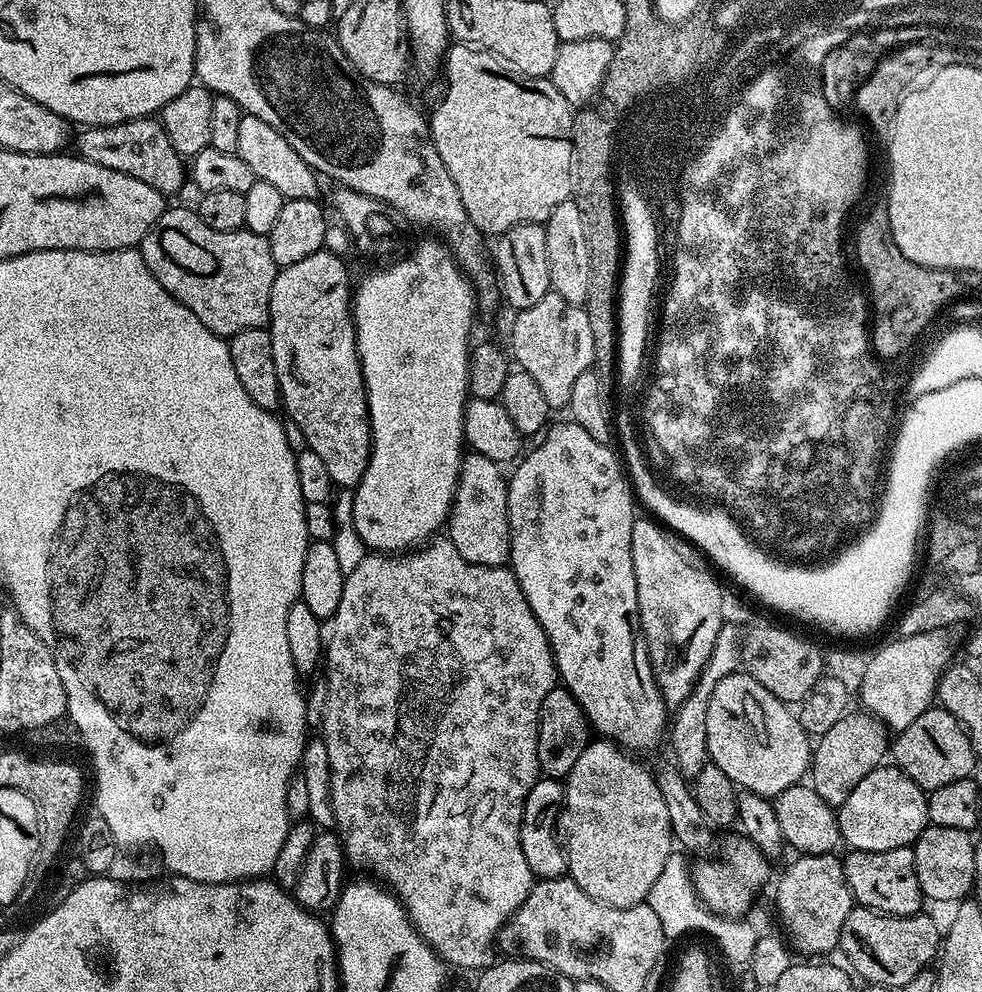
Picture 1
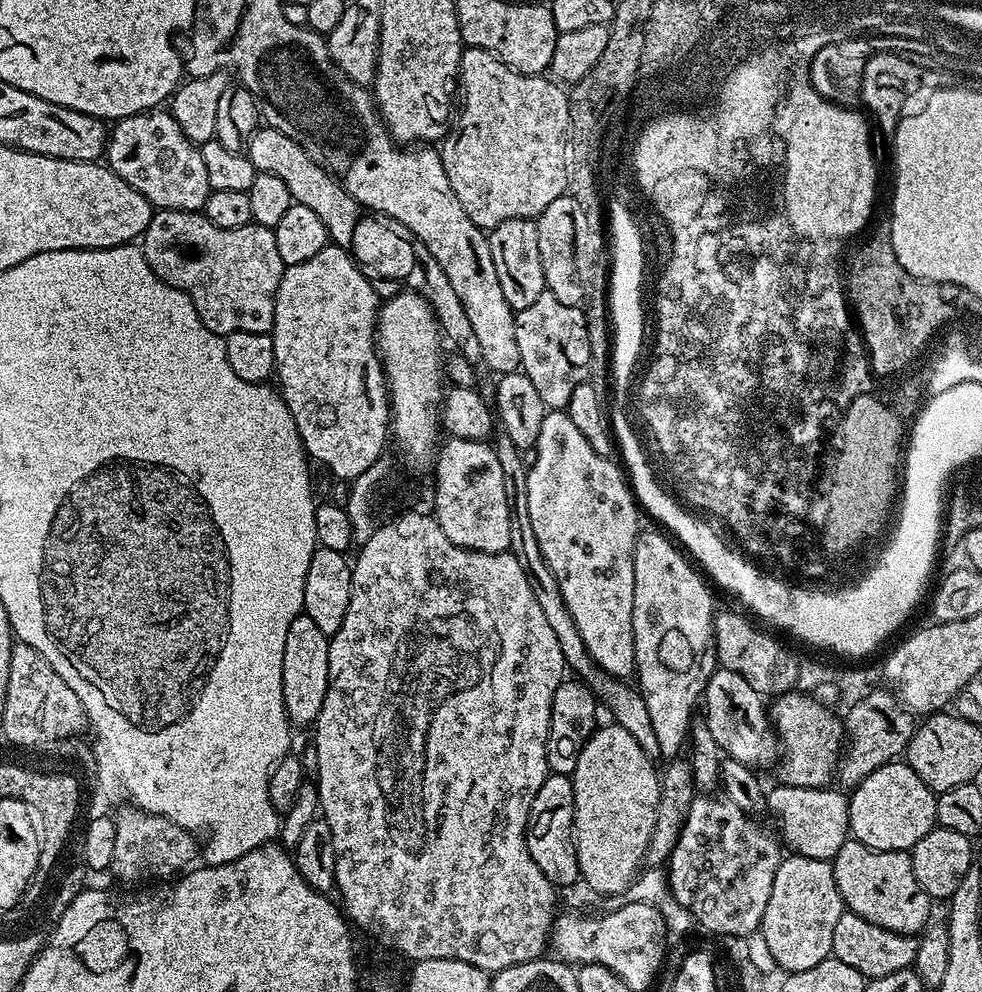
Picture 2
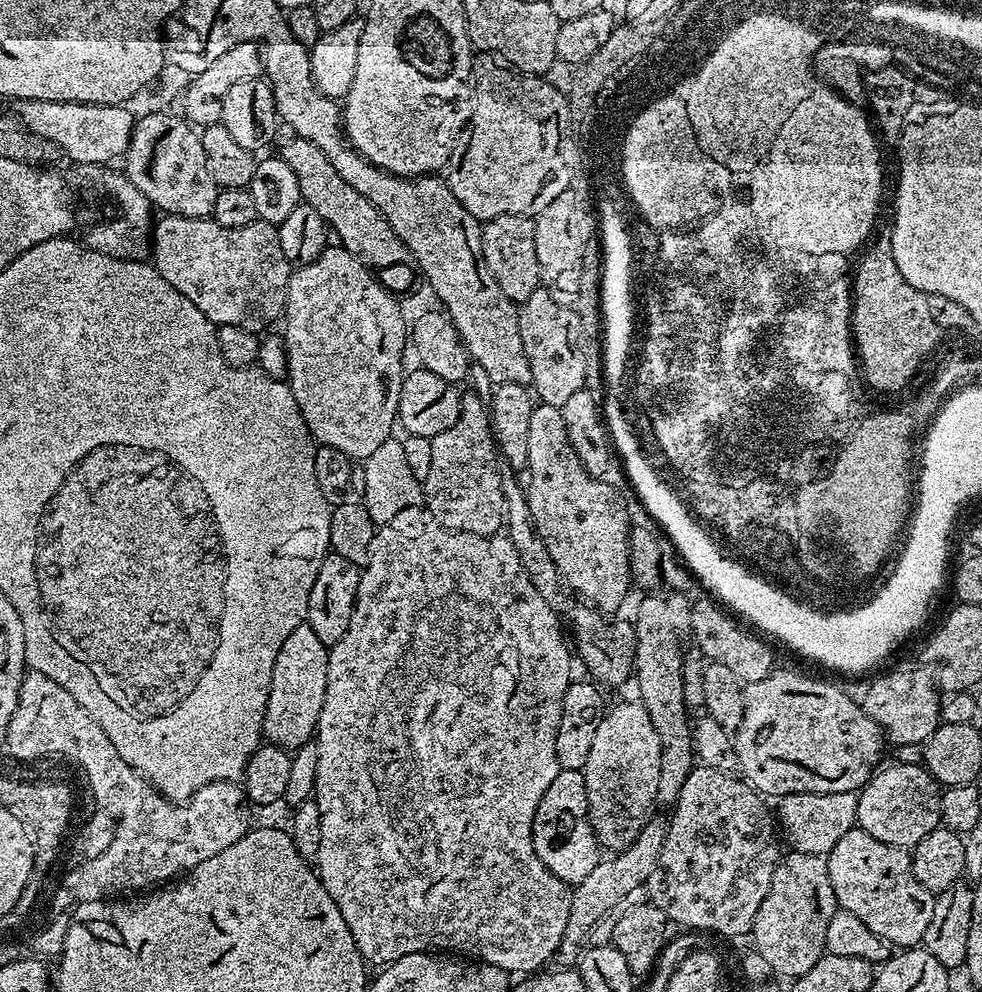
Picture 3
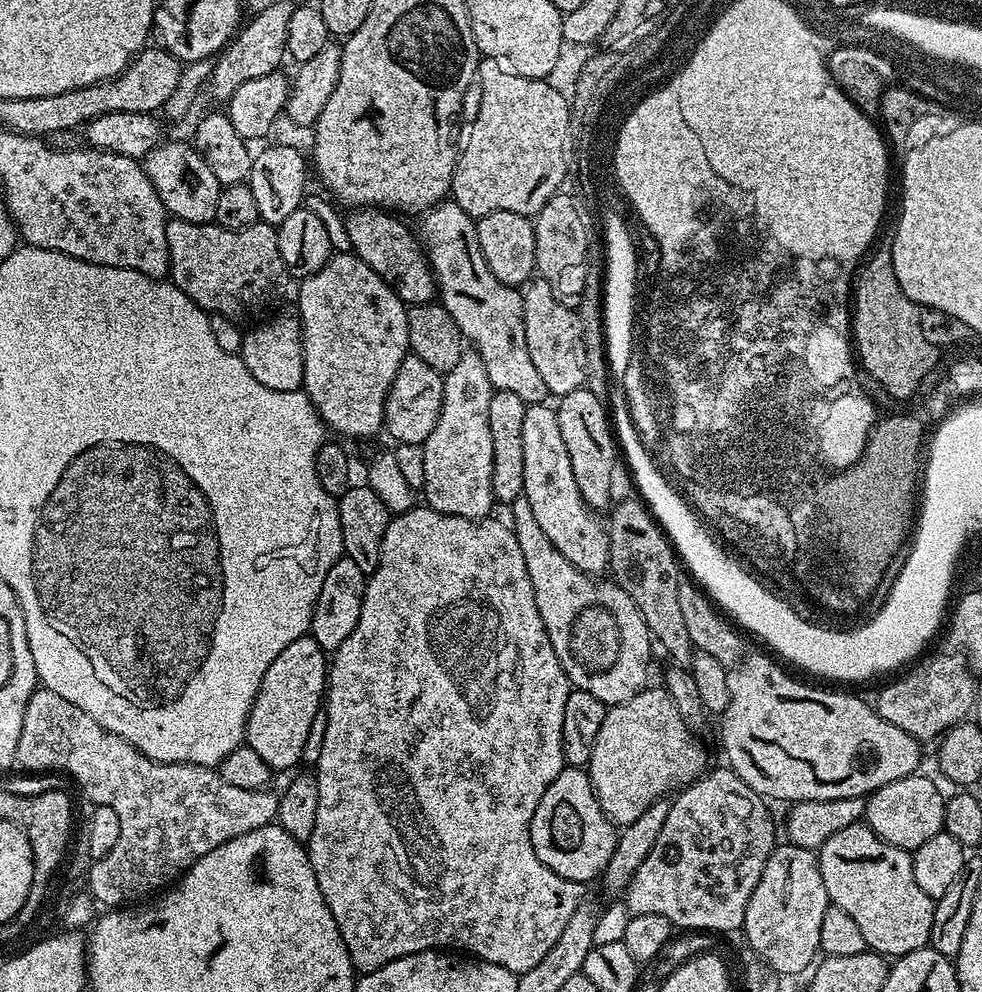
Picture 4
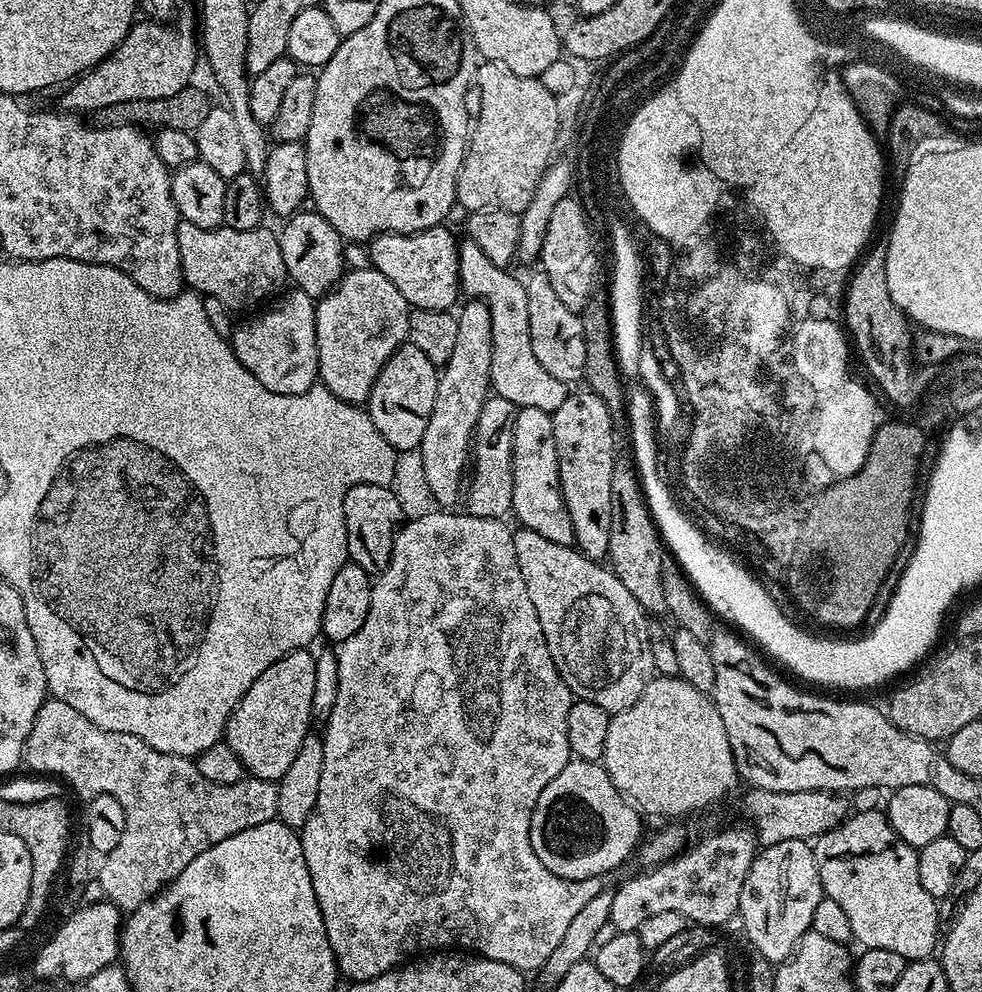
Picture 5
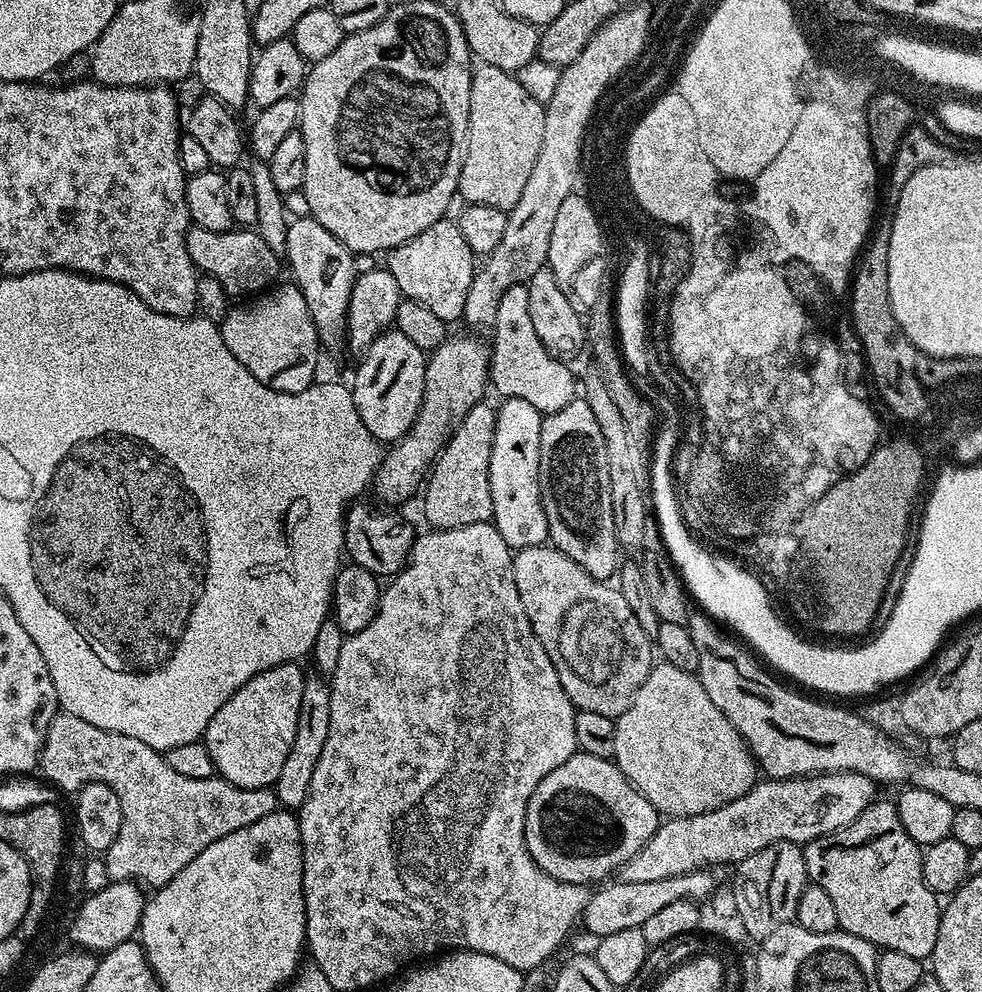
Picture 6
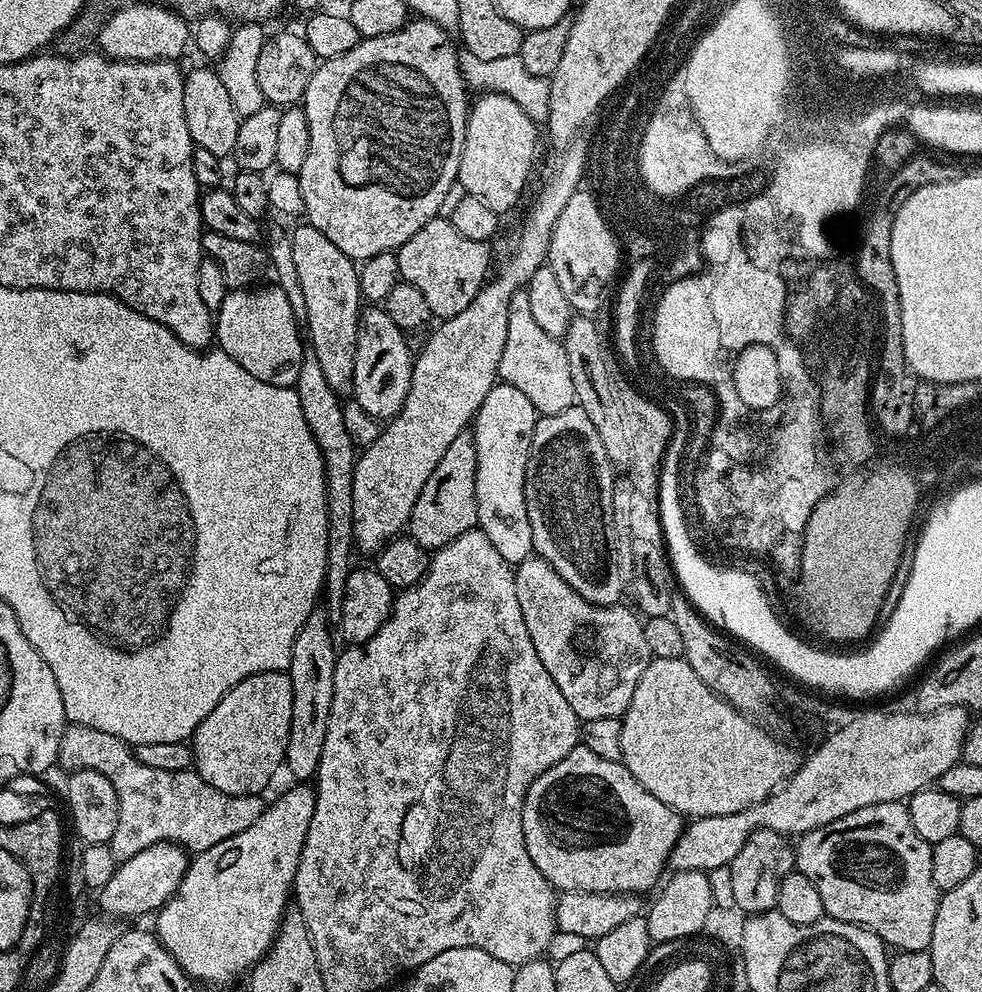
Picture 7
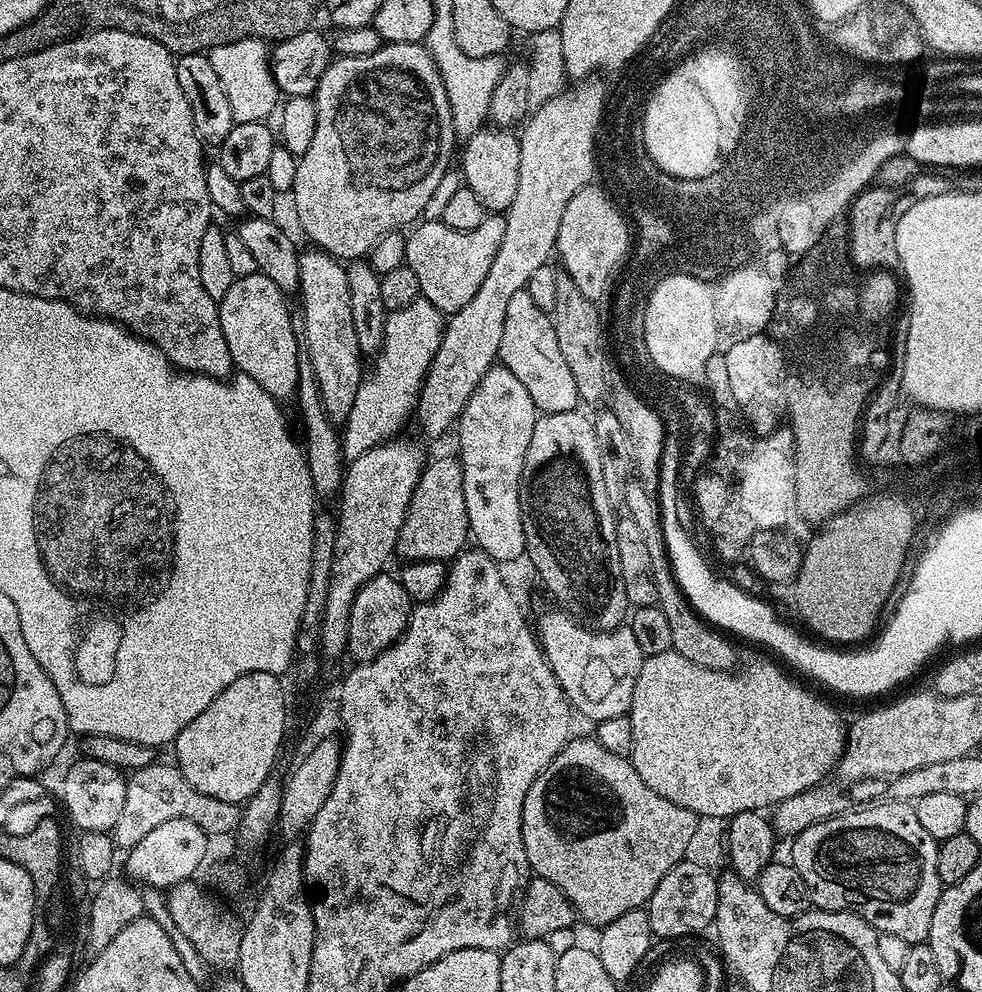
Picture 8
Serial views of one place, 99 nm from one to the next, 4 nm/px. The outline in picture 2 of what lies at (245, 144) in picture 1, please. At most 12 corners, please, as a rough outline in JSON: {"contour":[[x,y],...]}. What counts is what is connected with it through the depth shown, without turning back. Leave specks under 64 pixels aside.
{"contour":[[261,126],[246,155],[350,248],[360,203],[294,138]]}

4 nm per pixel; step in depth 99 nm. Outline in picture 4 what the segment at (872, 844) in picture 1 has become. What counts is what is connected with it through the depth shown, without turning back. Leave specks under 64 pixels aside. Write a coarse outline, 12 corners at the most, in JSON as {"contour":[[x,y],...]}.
{"contour":[[928,776],[867,797],[878,838],[914,850],[943,829],[945,793]]}

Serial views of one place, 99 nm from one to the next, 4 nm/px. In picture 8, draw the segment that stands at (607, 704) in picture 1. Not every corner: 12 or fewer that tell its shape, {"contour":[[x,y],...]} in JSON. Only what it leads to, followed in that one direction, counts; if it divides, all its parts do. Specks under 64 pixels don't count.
{"contour":[[493,366],[455,425],[475,547],[525,555],[534,398]]}

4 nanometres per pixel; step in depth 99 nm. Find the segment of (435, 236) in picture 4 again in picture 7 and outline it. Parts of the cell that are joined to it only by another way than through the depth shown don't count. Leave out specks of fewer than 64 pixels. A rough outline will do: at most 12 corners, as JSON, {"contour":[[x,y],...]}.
{"contour":[[510,298],[499,379],[540,416],[577,403],[564,345]]}

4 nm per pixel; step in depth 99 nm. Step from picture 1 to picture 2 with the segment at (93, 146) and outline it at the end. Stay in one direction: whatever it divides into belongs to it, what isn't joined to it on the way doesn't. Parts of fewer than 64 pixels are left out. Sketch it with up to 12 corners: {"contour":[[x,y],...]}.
{"contour":[[163,107],[115,121],[106,164],[156,210],[201,211],[199,147]]}

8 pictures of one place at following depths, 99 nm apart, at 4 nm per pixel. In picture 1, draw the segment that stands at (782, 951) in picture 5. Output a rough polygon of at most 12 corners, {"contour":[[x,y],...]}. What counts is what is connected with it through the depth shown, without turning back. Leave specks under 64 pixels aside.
{"contour":[[797,855],[776,908],[797,952],[836,952],[854,906],[844,861]]}

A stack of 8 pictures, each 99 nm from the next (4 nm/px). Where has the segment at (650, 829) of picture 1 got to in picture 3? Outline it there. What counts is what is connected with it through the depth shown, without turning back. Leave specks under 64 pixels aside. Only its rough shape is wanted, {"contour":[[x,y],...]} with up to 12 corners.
{"contour":[[643,704],[605,711],[582,773],[605,849],[653,815],[661,758]]}

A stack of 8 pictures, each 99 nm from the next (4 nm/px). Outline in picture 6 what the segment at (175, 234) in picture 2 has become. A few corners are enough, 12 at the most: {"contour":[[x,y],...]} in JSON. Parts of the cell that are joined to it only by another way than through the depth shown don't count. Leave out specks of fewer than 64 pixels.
{"contour":[[192,226],[186,250],[229,298],[273,287],[282,268],[255,230]]}

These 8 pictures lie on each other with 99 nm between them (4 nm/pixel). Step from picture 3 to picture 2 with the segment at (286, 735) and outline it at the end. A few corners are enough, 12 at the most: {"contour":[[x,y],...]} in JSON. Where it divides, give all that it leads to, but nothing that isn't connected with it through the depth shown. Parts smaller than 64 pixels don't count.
{"contour":[[306,615],[290,622],[282,698],[311,725],[328,689],[329,639]]}

